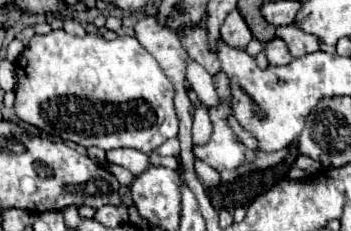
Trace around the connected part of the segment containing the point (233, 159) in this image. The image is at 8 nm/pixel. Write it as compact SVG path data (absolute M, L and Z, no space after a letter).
M223 71L213 75L213 85L215 85L215 91L219 97L219 105L207 107L207 113L213 123L213 135L207 145L193 147L193 153L195 153L195 157L199 157L201 161L205 161L207 165L211 165L213 169L217 169L221 173L227 169L229 171L239 169L245 163L247 147L231 131L229 121L227 121L231 115L231 109L233 109L229 75Z

